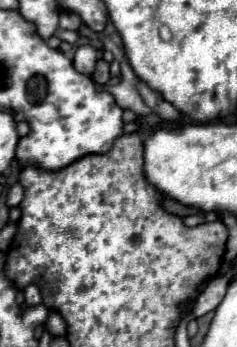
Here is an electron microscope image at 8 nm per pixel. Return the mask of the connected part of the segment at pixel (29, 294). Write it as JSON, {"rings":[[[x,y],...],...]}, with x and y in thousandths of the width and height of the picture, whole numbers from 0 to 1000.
{"rings":[[[135,816],[101,833],[101,862],[110,862],[110,879],[160,879],[177,873],[177,850],[169,850],[169,833]]]}

